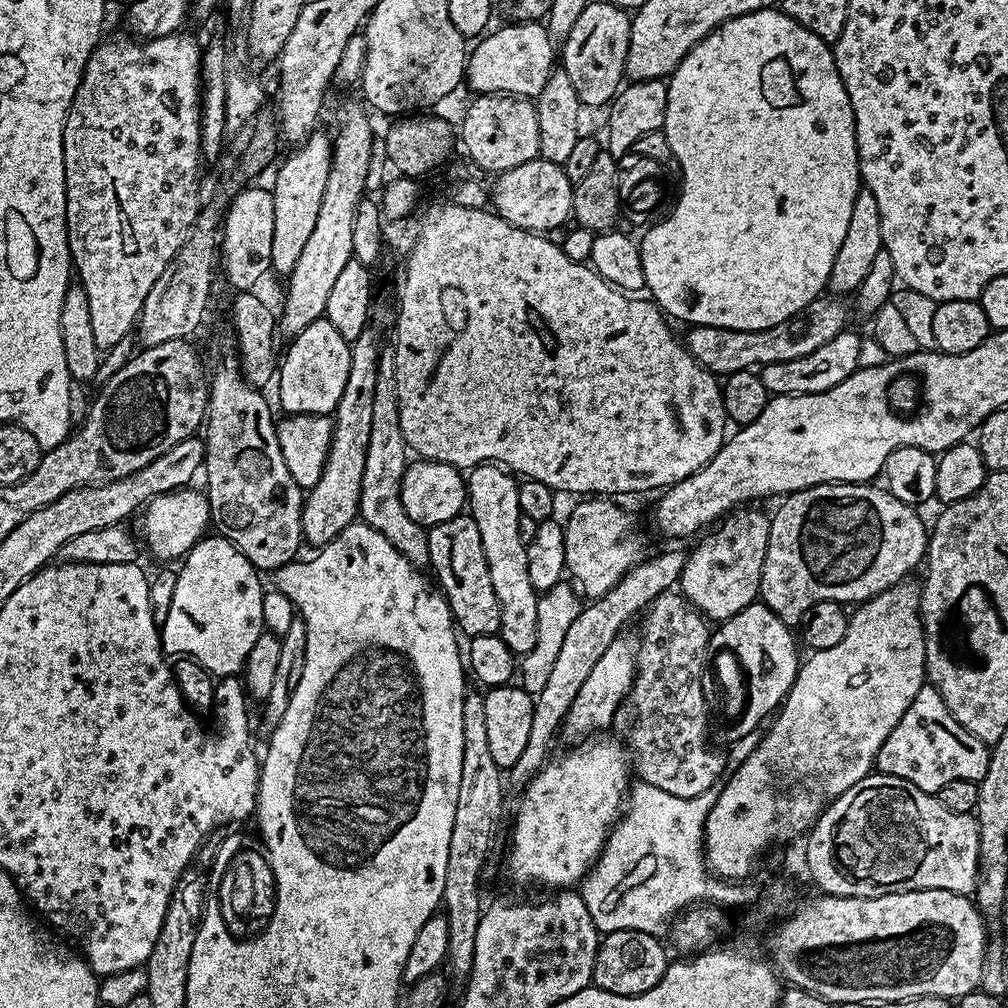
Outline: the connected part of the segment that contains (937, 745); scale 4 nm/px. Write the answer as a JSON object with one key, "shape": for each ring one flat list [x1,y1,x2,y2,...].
{"shape":[[925,686,918,690,915,702,902,714,898,726,890,730,890,738,882,742,874,765,877,773,894,778,902,778,923,792,935,794,946,786,946,782,955,780,975,780,986,774,989,745,983,744,970,730,958,726,958,722,946,710,946,702,938,690]]}

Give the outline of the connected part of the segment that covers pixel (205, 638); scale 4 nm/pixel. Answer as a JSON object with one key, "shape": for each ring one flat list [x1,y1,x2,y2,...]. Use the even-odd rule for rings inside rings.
{"shape":[[219,534,205,535,179,565,169,614,165,624,159,627,161,648,169,657,197,660,216,678,243,673,250,649,266,631,262,618,262,598,266,588,260,585,260,579,262,576,258,569,229,540]]}

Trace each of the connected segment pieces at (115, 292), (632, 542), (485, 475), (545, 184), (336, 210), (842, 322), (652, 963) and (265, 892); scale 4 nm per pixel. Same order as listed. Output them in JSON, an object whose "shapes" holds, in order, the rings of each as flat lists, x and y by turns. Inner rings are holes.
{"shapes":[[[184,30,173,32,166,37,152,39,129,38,120,36,117,40,105,39,96,45,92,57,86,62,78,90,72,99,72,105,64,127,64,178,66,186,66,222,68,223,68,252,72,255,72,266,78,282,86,290,90,301,90,323,94,329,94,342,102,350,118,346,118,342,133,335,136,321,150,286,162,278,162,270,170,266,170,258,182,250,194,222,202,207,200,200,200,57,202,44]],[[584,498,563,521,565,534,565,569,571,583,589,601,606,594,636,564,646,559,644,536,636,520,612,498]],[[495,462,478,464,467,473,468,498,466,508,478,526,478,534,482,538,482,554,486,554,486,566,490,566,490,583,494,586,494,594,500,603,499,635,517,654,525,654,535,647,535,632,538,630,538,593,531,585,529,567,527,565,528,545,522,542,522,534,518,530,520,507,518,506,517,477]],[[535,159,530,162,522,162,522,166,514,166,514,170,506,170,495,177,492,186,490,184,490,208,496,215,501,216,507,224,513,228,521,228,527,232,541,234,551,233,551,228,563,229,564,223,572,220,572,189,574,185,570,178,566,178,561,165,549,160]],[[348,100,336,112,330,178,326,178,326,190,322,193,322,207,314,221,314,230,302,250,302,255,298,257,294,270,286,276,288,289,284,292,284,309,278,312,278,332,281,337,294,337,310,322,324,316,330,289,338,279,338,273,346,267,346,262,353,260,354,214,358,214,358,202,366,196,366,170,369,169,374,139,372,124,367,116,369,113,365,105,360,104]],[[824,294,819,298,807,301,804,307,797,308,796,313,786,322,778,322,778,326,766,326,766,330,730,330,722,326,706,326,698,324,687,329,686,347,689,354,698,361,707,372,723,378,735,372,746,372,749,370,760,370,765,365,778,362,793,361,794,358,804,358,806,354,811,354,818,350,820,346,825,346,838,333,843,332,848,324,848,312,844,309,844,304,840,298,833,298]],[[618,930,607,933,597,943,596,954,592,957,592,984,619,996,637,996,658,986,670,963,669,949,660,945,660,938,659,935,642,930]],[[241,849,228,863,230,864,220,880,216,899,228,932,237,938,246,938,261,931,272,916,276,905,276,879,267,857,258,850]]]}

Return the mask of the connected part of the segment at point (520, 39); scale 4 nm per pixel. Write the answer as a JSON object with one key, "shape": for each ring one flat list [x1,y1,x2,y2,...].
{"shape":[[512,22,509,28,500,28,497,32,489,31,477,44,480,45,473,52,471,49,466,60,466,84,469,84,476,94,507,94,534,98,542,94,542,86,546,86,554,70,555,64,552,63,555,60,557,63,558,60,557,45,548,33,547,27,540,22]]}

